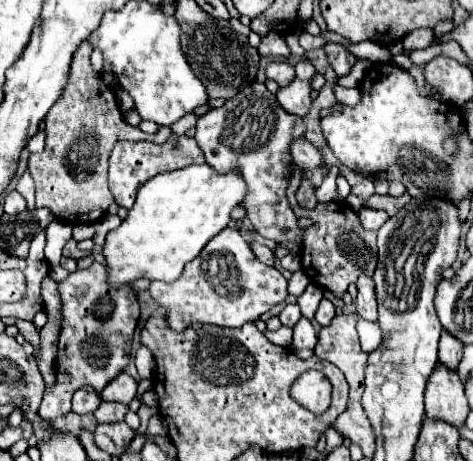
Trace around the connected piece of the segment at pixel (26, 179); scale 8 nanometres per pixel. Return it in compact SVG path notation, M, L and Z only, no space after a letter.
M28 171L20 177L20 181L18 181L18 185L16 185L16 191L26 197L28 209L34 211L34 209L36 209L36 207L34 207L34 179L32 179L32 175L30 175Z

